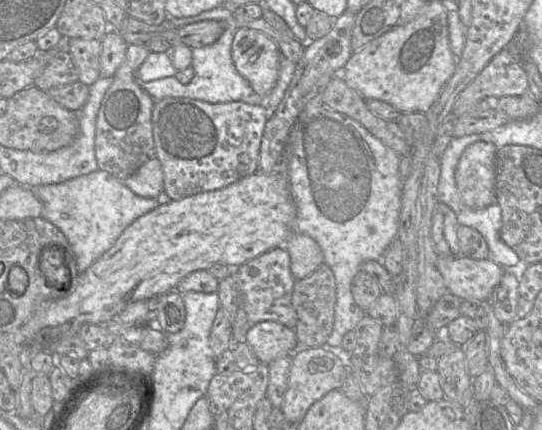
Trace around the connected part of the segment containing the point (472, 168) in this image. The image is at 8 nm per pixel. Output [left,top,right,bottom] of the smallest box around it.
[455,141,497,210]

